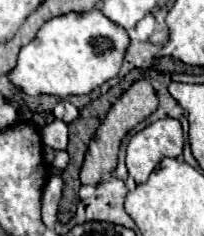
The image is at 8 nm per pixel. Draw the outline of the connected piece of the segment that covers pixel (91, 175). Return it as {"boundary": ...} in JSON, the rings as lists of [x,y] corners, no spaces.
{"boundary":[[[143,77],[143,79],[137,79],[113,105],[111,109],[107,111],[107,117],[105,121],[99,125],[97,133],[93,135],[91,143],[89,143],[89,149],[87,149],[87,155],[85,155],[85,161],[83,161],[83,167],[81,167],[81,183],[83,185],[97,185],[99,181],[103,181],[103,177],[107,173],[111,173],[117,165],[117,151],[119,151],[119,143],[121,139],[125,137],[125,133],[129,129],[133,129],[139,121],[143,121],[145,117],[149,117],[153,111],[157,109],[157,95],[151,87],[151,83]]]}

